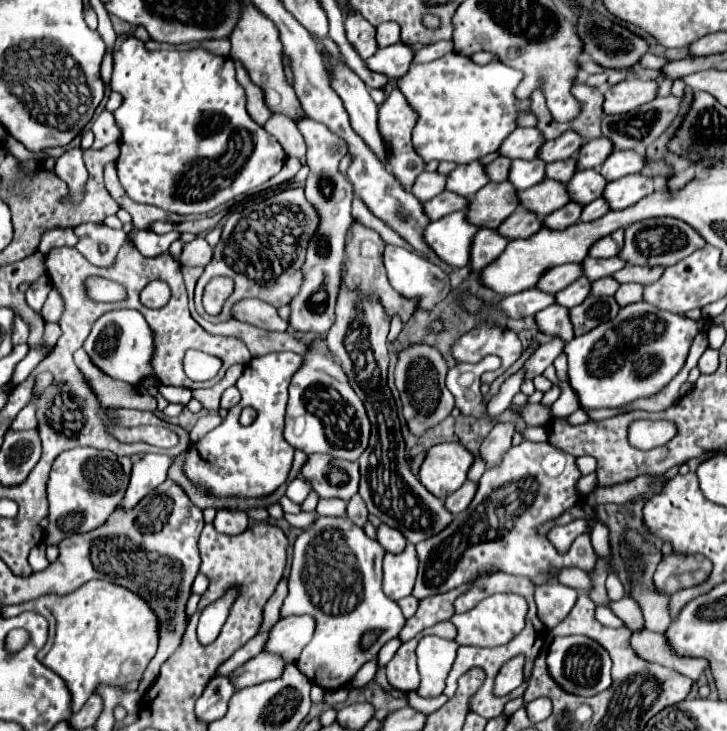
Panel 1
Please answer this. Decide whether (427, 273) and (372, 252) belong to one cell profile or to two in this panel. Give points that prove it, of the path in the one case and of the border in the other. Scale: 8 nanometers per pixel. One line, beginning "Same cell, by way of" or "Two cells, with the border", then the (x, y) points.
Two cells, with the border (386, 243), (382, 261), (386, 268), (389, 284), (399, 294), (407, 298), (420, 299), (419, 309)

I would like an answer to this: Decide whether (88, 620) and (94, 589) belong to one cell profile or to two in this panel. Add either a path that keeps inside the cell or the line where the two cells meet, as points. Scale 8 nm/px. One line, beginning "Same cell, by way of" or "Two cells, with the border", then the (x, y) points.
Same cell, by way of (80, 603)

